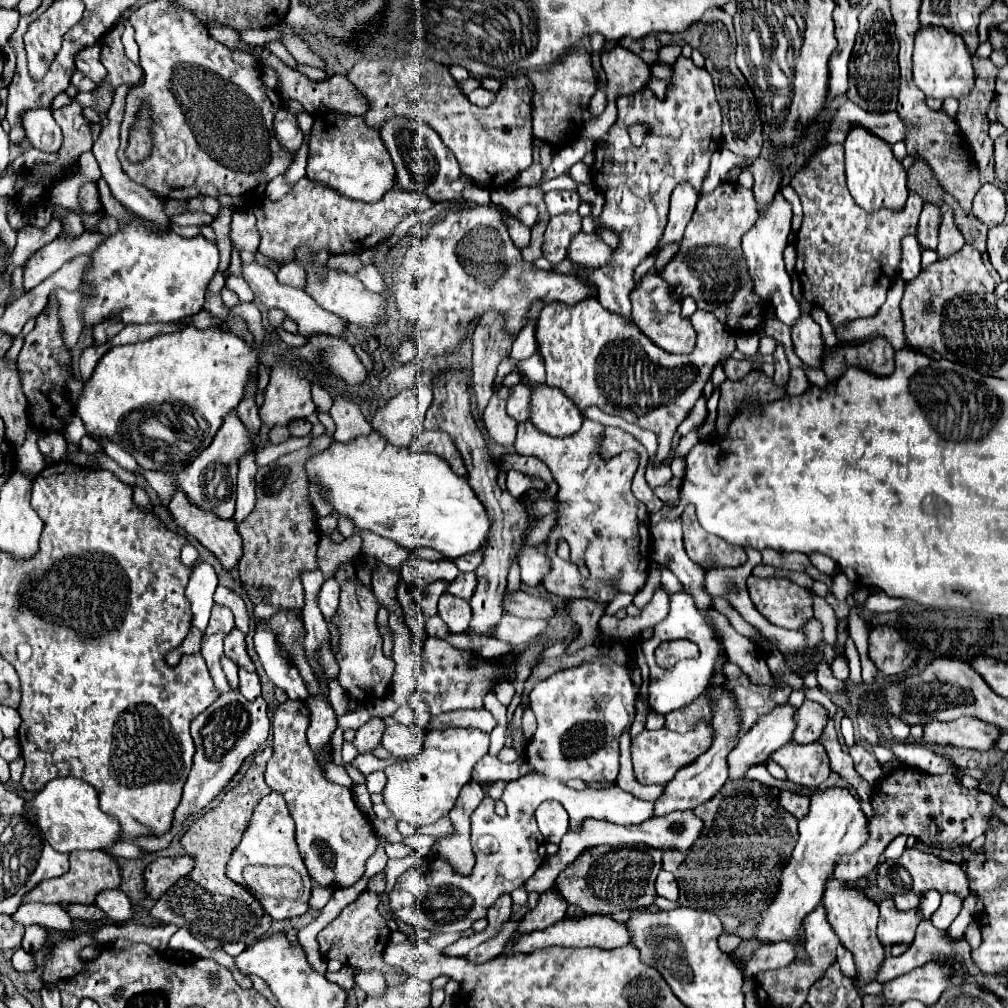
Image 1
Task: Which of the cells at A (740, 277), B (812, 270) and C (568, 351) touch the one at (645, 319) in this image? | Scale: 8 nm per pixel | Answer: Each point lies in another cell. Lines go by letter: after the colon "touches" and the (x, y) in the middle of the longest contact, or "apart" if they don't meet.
A: touches (669, 286)
B: apart
C: touches (662, 347)

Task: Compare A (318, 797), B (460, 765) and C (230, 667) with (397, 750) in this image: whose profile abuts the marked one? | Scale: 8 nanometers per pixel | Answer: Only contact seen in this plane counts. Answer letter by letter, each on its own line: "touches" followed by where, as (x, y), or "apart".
A: apart
B: touches (421, 749)
C: apart

